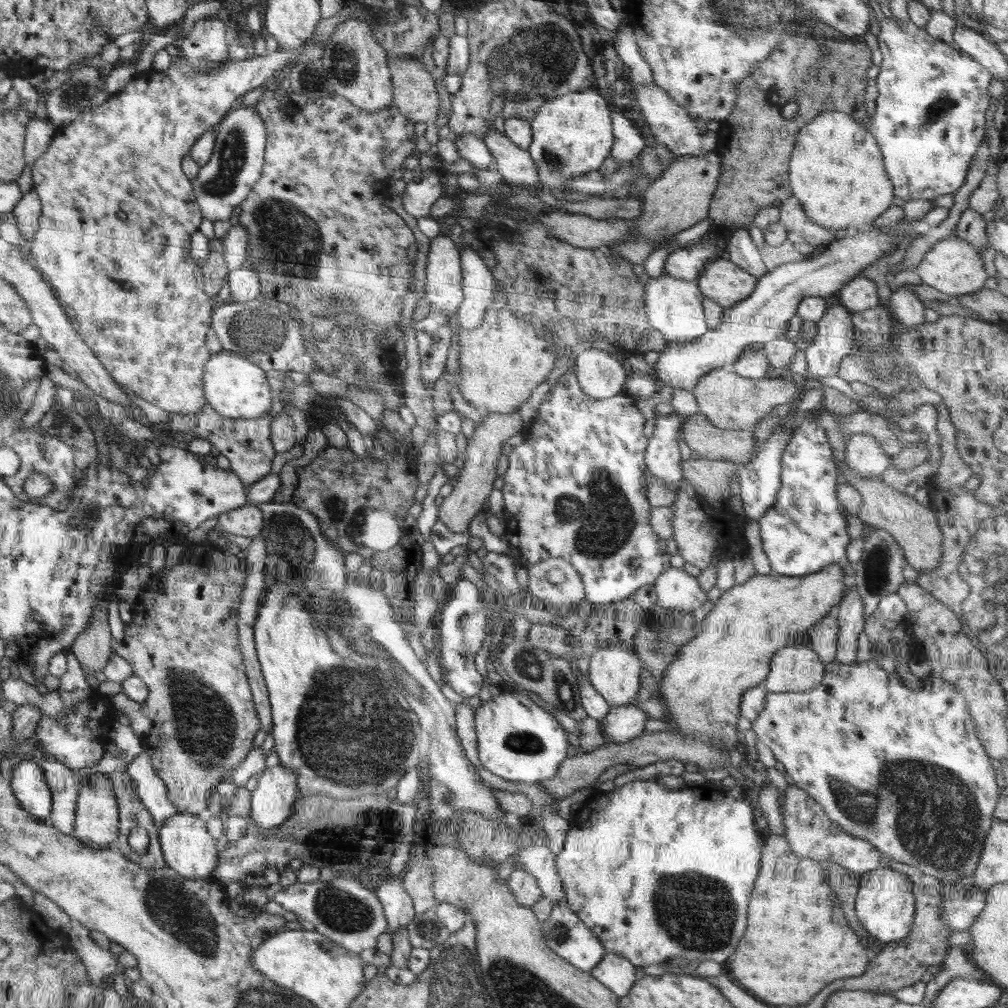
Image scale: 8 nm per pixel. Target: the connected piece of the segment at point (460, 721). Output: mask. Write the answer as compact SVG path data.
M458 703L455 706L456 735L461 741L465 756L478 771L482 765L478 761L478 742L474 726L474 713L469 704Z

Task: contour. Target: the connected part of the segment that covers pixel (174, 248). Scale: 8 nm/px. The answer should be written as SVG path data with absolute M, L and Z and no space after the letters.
M316 41L306 43L306 47L298 49L279 49L274 46L267 55L239 61L230 60L203 73L195 71L193 66L190 66L190 63L179 55L168 67L168 70L156 71L154 68L150 68L146 73L142 72L138 77L132 79L132 82L127 82L120 92L113 93L101 105L92 106L72 122L58 127L46 152L38 157L32 166L34 182L32 189L37 192L41 200L39 225L32 241L33 264L53 284L63 305L74 310L75 319L78 322L78 334L82 335L82 338L93 349L93 353L100 359L114 380L117 380L118 384L128 387L134 394L144 398L146 402L158 406L170 414L176 412L196 415L205 408L207 402L202 396L202 372L204 372L202 364L210 358L205 338L211 324L210 312L216 302L216 300L210 300L204 292L203 265L202 262L198 262L198 258L194 258L194 234L198 234L205 214L202 214L202 209L198 206L197 197L193 193L192 180L181 169L181 162L189 154L192 146L196 144L198 137L201 137L205 131L215 131L216 126L240 102L243 95L268 82L289 62L295 62L292 64L304 61L312 62L314 59L322 58L326 49L326 44L319 44Z

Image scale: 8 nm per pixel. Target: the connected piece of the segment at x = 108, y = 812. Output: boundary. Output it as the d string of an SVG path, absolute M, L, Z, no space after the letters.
M97 772L85 778L83 785L79 790L75 810L75 825L73 829L76 832L76 839L80 839L86 847L91 849L106 848L118 836L118 806L116 806L112 783L106 774Z

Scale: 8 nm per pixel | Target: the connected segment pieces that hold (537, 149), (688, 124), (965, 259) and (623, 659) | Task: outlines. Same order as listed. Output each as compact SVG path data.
M596 90L574 92L550 99L537 109L530 123L532 140L527 151L533 158L534 166L538 172L539 183L544 187L545 191L555 193L559 198L565 198L565 195L573 191L571 186L567 185L571 178L592 172L593 170L598 171L606 157L611 154L611 148L615 139L611 110L608 102Z
M653 84L652 86L637 85L635 89L635 99L641 108L646 122L657 142L665 144L676 157L680 156L700 156L705 152L715 150L718 146L718 136L716 132L709 131L703 133L696 127L697 121L691 118L675 99L673 99L663 88Z
M956 236L949 237L932 246L914 271L922 279L924 285L949 295L965 295L976 292L983 289L986 280L989 279L978 251L970 243Z
M622 646L597 650L590 658L589 681L611 706L622 706L634 701L640 690L640 672L644 665L640 658Z

